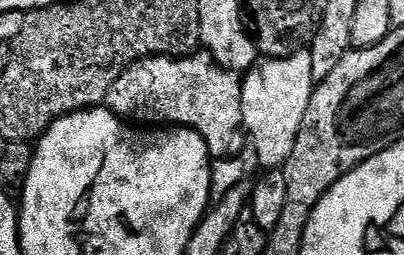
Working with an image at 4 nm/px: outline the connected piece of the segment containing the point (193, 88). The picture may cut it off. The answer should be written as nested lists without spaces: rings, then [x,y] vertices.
[[[195,52],[188,58],[167,58],[155,56],[141,58],[140,61],[128,66],[124,73],[108,88],[105,105],[123,120],[134,124],[158,124],[154,122],[170,122],[171,127],[187,126],[198,131],[206,147],[215,159],[227,157],[231,153],[230,145],[234,142],[242,124],[242,84],[239,77],[229,70],[222,69],[209,53]]]

